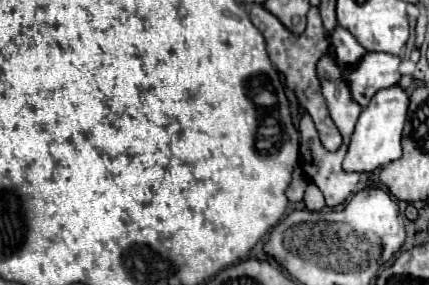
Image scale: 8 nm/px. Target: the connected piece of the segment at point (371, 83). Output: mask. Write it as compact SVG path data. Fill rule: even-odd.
M365 52L365 56L351 66L341 70L343 80L349 86L353 102L365 108L377 88L385 88L389 84L399 82L399 56L391 56L385 52Z

